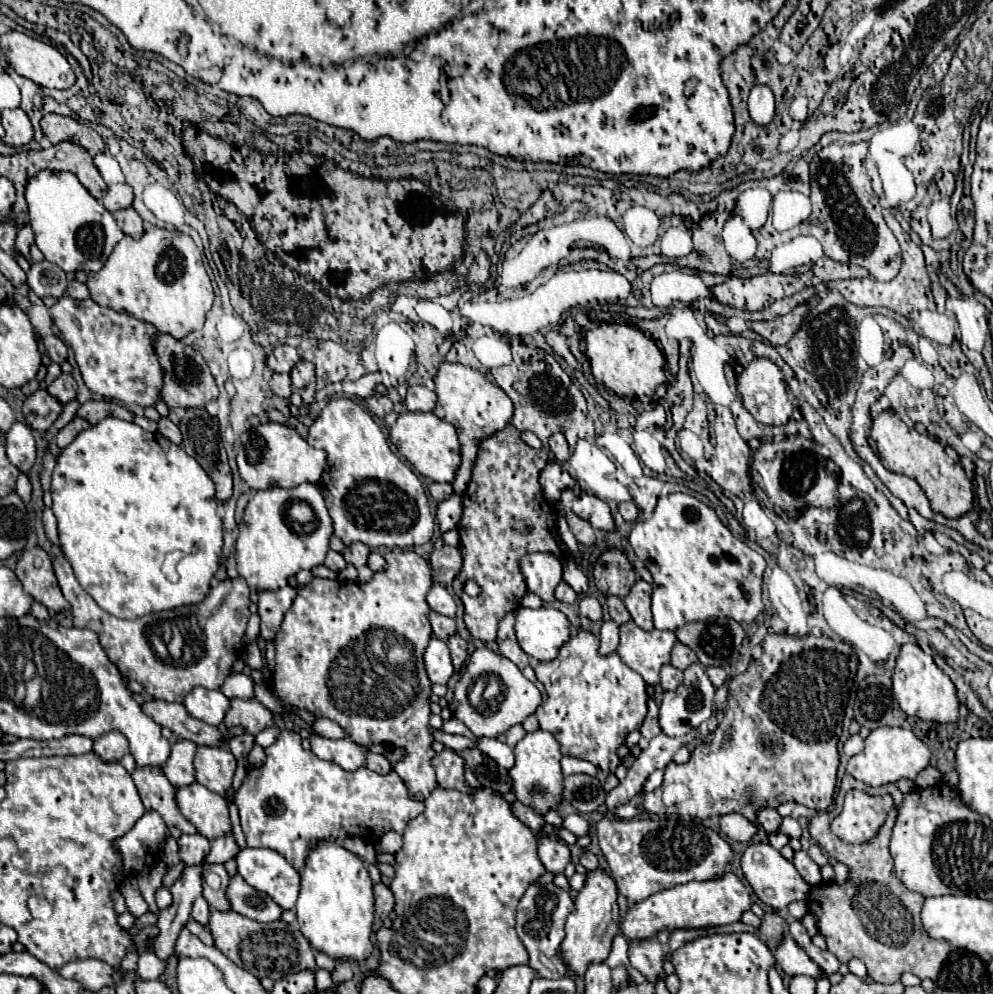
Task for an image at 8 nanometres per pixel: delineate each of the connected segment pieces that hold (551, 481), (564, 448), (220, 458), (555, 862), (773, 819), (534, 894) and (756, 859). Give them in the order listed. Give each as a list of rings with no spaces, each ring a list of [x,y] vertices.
[[[554,460],[546,464],[546,468],[540,472],[540,486],[548,502],[556,502],[562,494],[562,490],[572,488],[576,480]]]
[[[562,432],[552,434],[548,444],[550,444],[550,450],[552,450],[552,454],[554,454],[554,458],[556,458],[558,462],[566,462],[566,460],[570,458],[568,442],[566,442],[566,438],[564,438],[564,434],[562,434]]]
[[[188,408],[180,420],[180,432],[184,436],[184,450],[188,456],[196,458],[200,462],[200,466],[208,472],[208,476],[214,480],[216,484],[216,500],[226,502],[232,496],[232,474],[230,474],[230,466],[228,466],[228,458],[226,458],[226,450],[220,444],[220,430],[218,430],[218,418],[212,418],[204,408]]]
[[[538,836],[538,856],[544,868],[552,874],[564,872],[566,864],[570,862],[568,846],[556,836]]]
[[[760,808],[756,812],[756,820],[764,826],[764,830],[768,834],[776,834],[778,832],[778,824],[782,822],[782,816],[778,814],[776,808]]]
[[[552,882],[548,884],[532,884],[518,904],[516,914],[516,930],[520,940],[524,942],[530,954],[530,966],[538,970],[542,978],[562,978],[566,974],[566,964],[556,956],[562,940],[564,940],[564,922],[566,916],[574,910],[574,902],[570,894]]]
[[[752,844],[746,848],[744,856],[742,856],[742,870],[746,880],[750,882],[752,890],[756,892],[756,896],[772,906],[774,910],[786,908],[790,902],[796,900],[806,900],[808,892],[810,892],[810,884],[804,882],[804,878],[796,872],[794,864],[790,860],[786,860],[776,848],[772,848],[770,844]]]

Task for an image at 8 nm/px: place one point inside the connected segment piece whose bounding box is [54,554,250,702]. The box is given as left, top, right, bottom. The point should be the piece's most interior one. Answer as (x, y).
(128, 643)

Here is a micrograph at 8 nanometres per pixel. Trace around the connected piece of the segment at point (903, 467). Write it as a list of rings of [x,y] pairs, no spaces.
[[[882,412],[873,418],[868,441],[872,448],[875,442],[875,452],[888,470],[910,476],[920,484],[934,512],[946,518],[960,518],[976,508],[976,492],[962,466],[944,452],[940,442],[918,434],[914,428],[908,428],[894,412]]]

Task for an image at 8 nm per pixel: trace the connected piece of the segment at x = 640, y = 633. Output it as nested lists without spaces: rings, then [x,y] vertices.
[[[632,620],[620,626],[618,654],[624,664],[636,670],[646,684],[660,684],[660,668],[670,662],[670,650],[676,642],[670,630],[642,630]]]

